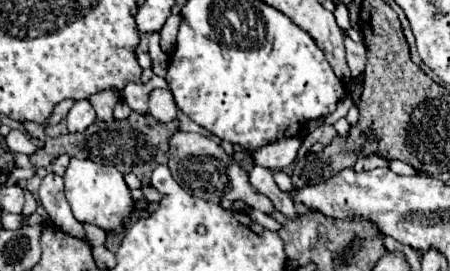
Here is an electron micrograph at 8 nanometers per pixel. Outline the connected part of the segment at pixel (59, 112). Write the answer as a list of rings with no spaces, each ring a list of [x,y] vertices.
[[[62,100],[56,108],[54,108],[54,112],[52,112],[52,116],[48,118],[48,126],[50,124],[58,124],[66,114],[68,114],[68,110],[72,108],[72,104],[74,104],[76,100]]]

